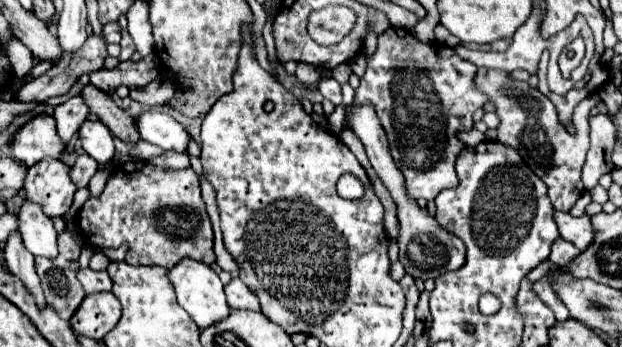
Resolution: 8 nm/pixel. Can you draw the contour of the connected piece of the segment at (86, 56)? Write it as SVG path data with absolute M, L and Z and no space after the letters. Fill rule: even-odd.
M92 33L92 35L88 35L86 43L80 47L78 53L74 53L74 55L64 53L64 55L60 57L60 61L58 61L56 67L52 67L52 69L46 71L44 75L32 79L30 83L26 83L26 85L18 91L18 101L34 101L34 99L36 99L36 101L42 103L42 101L46 101L46 99L50 99L50 97L64 95L64 93L68 93L68 91L72 89L72 85L74 85L82 75L88 75L88 73L100 69L100 67L104 65L104 59L106 59L106 41L104 41L102 37L98 37L98 35Z

